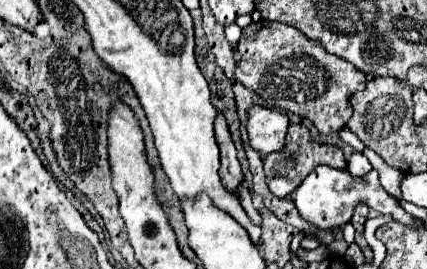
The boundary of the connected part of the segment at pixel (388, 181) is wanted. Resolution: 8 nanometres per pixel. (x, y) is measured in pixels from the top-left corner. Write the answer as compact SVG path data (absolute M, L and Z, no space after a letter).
M366 147L362 153L367 157L368 161L372 163L372 167L380 173L380 185L384 187L384 191L386 191L390 197L394 197L396 201L402 201L400 179L404 177L404 173L400 173L398 169L386 165L386 163L368 147Z

